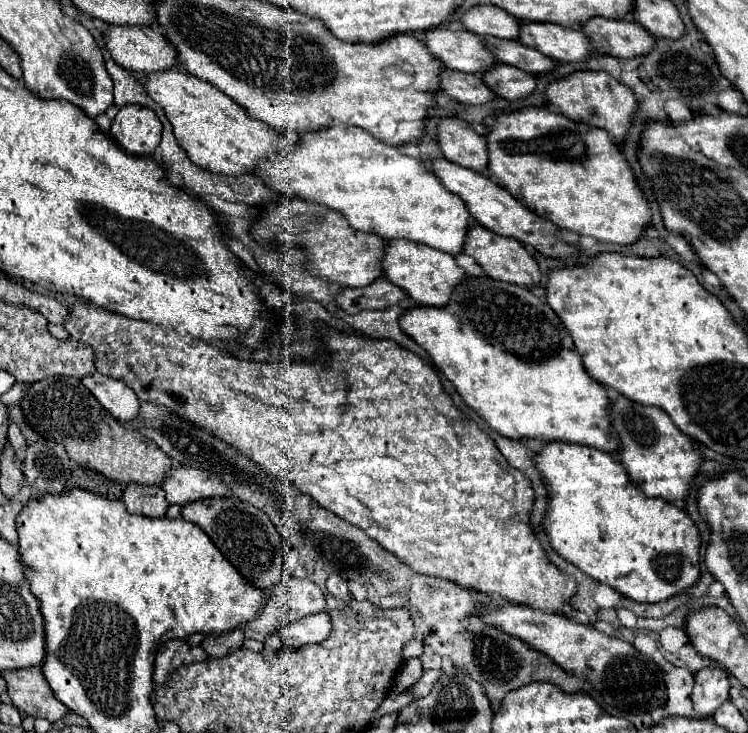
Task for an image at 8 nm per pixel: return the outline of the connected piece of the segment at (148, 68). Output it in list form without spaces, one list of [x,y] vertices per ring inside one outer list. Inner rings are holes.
[[[105,25],[103,27],[103,41],[107,51],[111,53],[113,61],[119,63],[121,67],[129,71],[139,71],[139,73],[151,73],[151,71],[165,71],[173,69],[177,65],[175,61],[175,49],[169,45],[169,41],[163,37],[159,29],[151,29],[149,25]]]

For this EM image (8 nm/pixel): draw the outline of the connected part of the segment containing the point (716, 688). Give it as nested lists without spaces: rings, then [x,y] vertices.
[[[707,667],[695,673],[691,701],[693,709],[699,715],[711,717],[713,711],[727,701],[727,695],[729,695],[729,679],[721,667]]]

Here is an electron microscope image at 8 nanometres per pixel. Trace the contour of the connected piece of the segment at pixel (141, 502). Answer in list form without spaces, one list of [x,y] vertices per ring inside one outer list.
[[[129,483],[123,493],[123,503],[129,513],[145,517],[165,517],[169,503],[161,487]]]

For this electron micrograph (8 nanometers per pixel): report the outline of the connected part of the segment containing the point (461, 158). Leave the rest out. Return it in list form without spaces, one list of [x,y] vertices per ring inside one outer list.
[[[443,117],[437,123],[437,141],[443,157],[461,167],[487,169],[487,141],[459,117]]]

